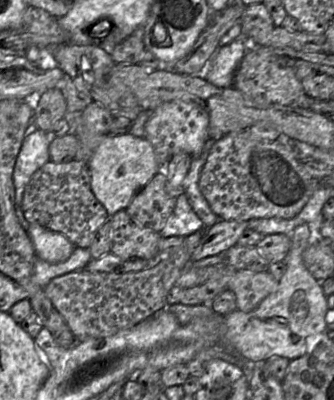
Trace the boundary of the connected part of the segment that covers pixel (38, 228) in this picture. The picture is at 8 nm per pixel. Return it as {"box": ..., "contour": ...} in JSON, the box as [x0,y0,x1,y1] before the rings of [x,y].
{"box":[27,223,76,263],"contour":[[[29,223],[27,233],[36,256],[48,263],[66,261],[76,248],[63,234],[46,229],[38,223]]]}

